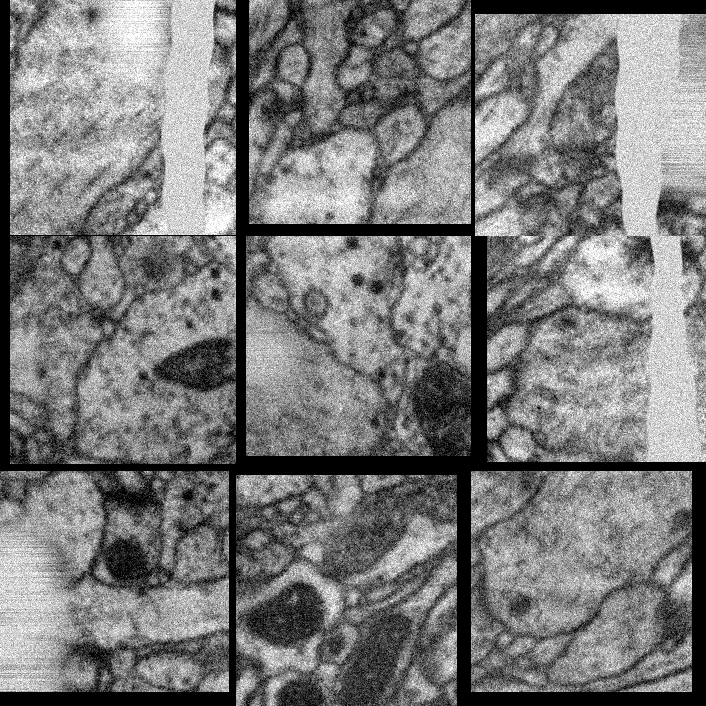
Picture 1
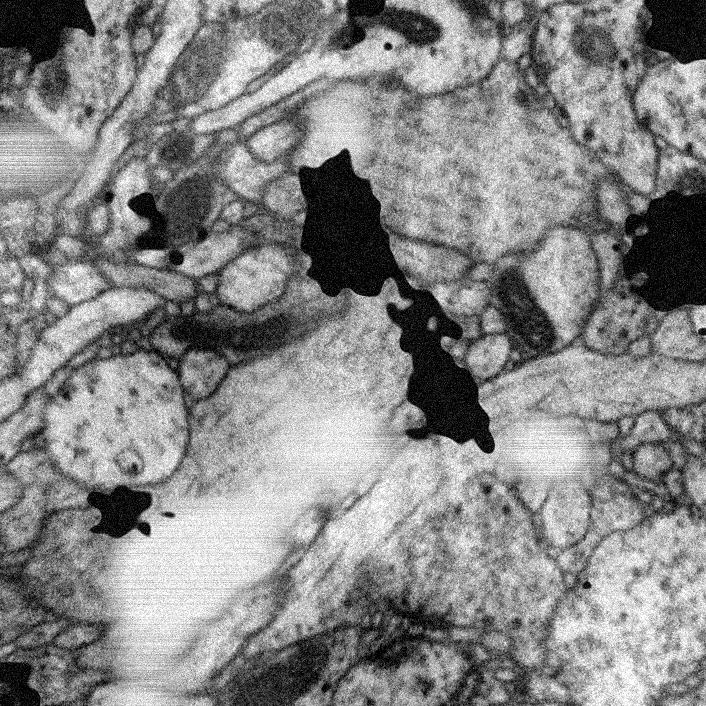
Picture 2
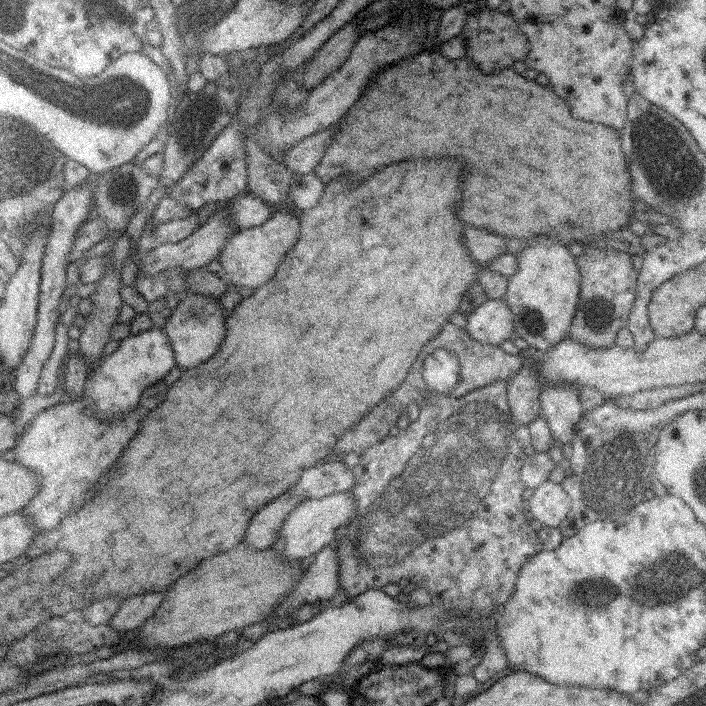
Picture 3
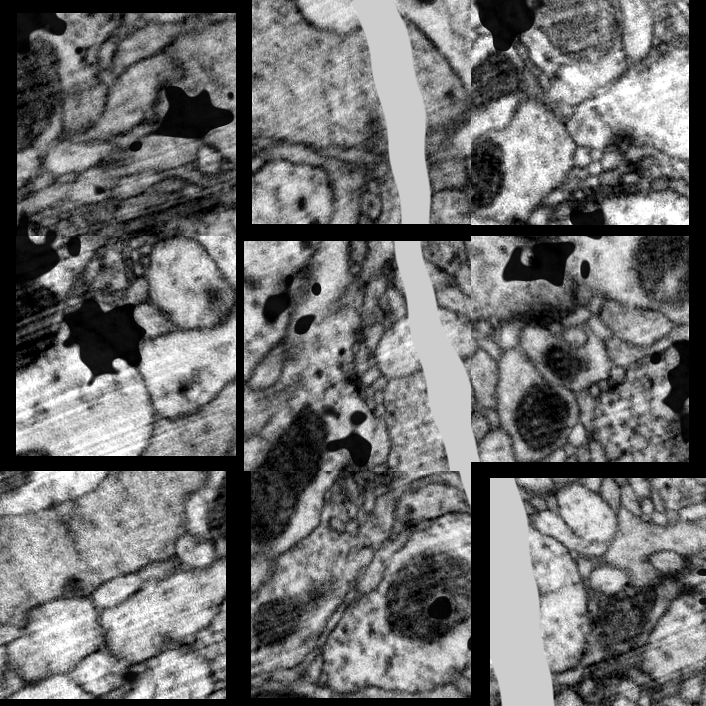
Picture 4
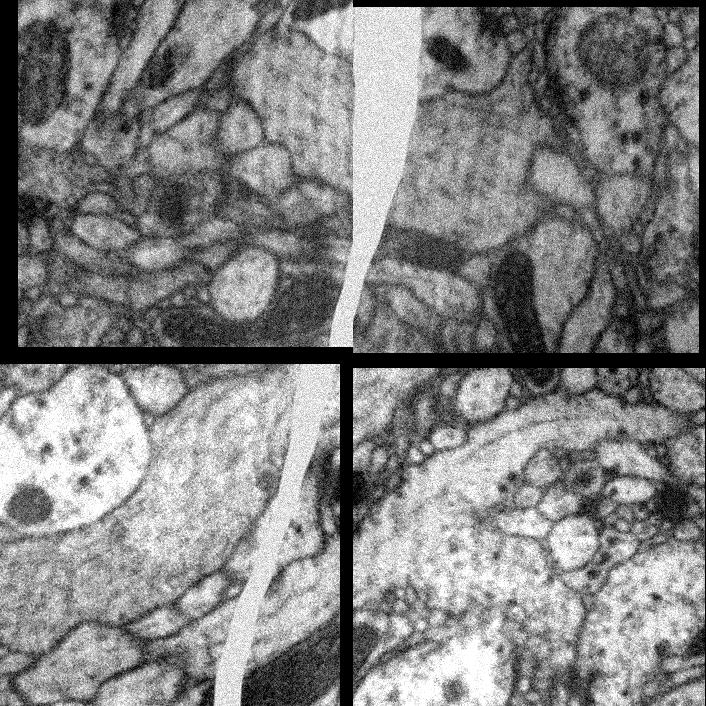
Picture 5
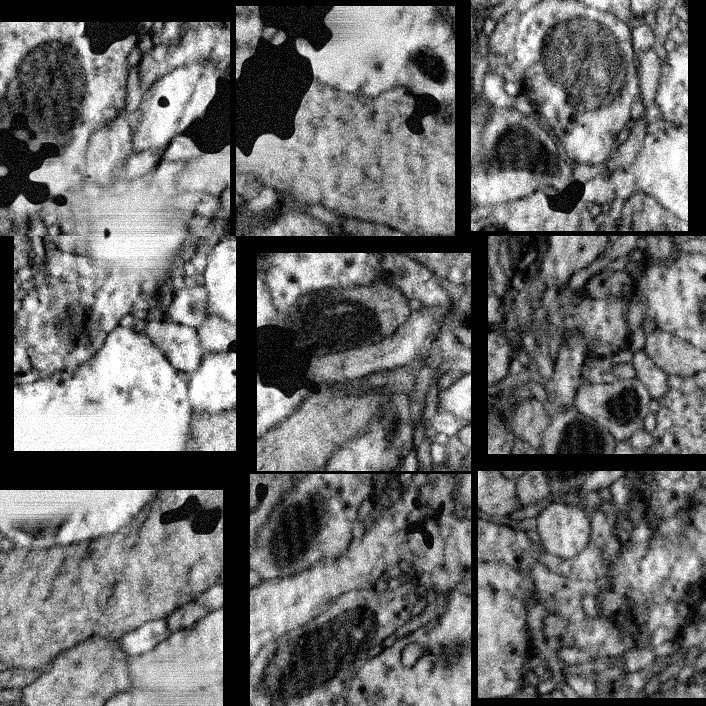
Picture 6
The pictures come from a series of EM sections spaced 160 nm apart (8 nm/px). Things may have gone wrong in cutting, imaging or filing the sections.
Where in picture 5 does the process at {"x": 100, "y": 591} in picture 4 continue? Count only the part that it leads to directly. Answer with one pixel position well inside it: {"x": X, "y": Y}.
{"x": 167, "y": 622}

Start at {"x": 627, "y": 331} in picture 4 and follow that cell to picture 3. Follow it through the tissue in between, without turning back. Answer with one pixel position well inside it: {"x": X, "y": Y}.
{"x": 673, "y": 308}

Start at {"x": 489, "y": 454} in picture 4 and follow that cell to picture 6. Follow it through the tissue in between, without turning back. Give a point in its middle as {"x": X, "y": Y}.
{"x": 532, "y": 487}

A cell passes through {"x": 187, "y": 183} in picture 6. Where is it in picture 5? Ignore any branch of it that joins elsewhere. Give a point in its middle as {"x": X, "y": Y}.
{"x": 240, "y": 128}

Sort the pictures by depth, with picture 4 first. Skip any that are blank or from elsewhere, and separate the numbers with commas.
4, 6, 5, 2, 1, 3

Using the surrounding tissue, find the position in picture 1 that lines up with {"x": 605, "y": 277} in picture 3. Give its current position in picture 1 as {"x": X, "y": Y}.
{"x": 138, "y": 523}

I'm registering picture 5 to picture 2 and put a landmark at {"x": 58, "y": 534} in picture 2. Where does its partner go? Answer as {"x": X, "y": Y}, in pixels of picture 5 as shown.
{"x": 15, "y": 560}

